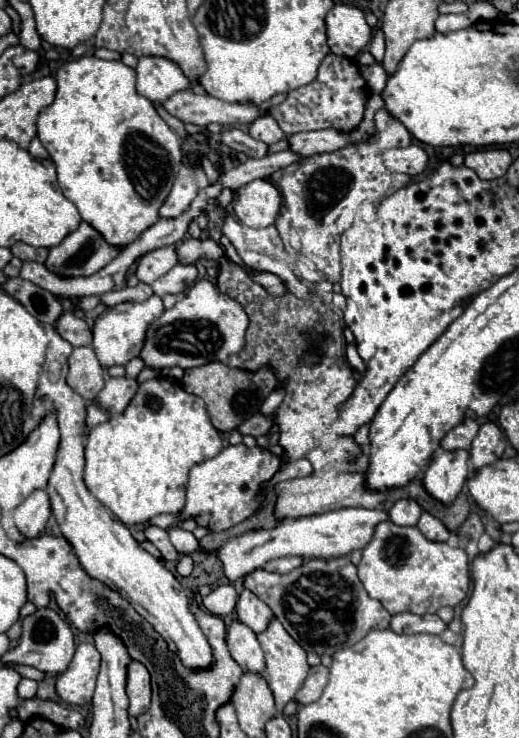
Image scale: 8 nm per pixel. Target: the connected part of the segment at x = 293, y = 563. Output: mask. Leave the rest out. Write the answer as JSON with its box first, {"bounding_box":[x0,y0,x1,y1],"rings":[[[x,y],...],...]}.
{"bounding_box":[265,557,303,573],"rings":[[[281,557],[281,559],[271,559],[265,563],[265,571],[277,571],[277,573],[289,573],[293,567],[299,567],[303,563],[301,557]]]}

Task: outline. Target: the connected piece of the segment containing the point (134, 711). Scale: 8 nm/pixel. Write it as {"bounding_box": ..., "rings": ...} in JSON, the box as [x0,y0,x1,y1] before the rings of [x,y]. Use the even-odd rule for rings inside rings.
{"bounding_box":[127,661,151,717],"rings":[[[131,661],[127,667],[127,697],[131,717],[137,717],[149,709],[151,703],[149,671],[137,661]]]}

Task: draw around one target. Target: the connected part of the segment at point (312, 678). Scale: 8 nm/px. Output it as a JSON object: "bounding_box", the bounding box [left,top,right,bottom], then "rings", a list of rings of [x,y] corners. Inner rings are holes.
{"bounding_box":[295,665,329,705],"rings":[[[317,665],[317,667],[311,667],[309,669],[309,675],[303,683],[303,687],[297,691],[295,699],[297,703],[301,705],[307,705],[307,703],[313,703],[321,697],[323,689],[325,689],[325,683],[327,683],[327,675],[329,675],[329,669],[325,665]]]}

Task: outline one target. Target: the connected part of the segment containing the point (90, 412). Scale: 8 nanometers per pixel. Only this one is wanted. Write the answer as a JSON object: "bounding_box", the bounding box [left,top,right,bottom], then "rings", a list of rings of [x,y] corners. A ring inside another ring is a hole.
{"bounding_box":[85,403,111,429],"rings":[[[89,403],[89,407],[87,407],[87,419],[85,419],[87,429],[91,429],[91,427],[95,427],[99,423],[105,423],[109,417],[111,417],[109,411],[101,411],[101,407],[97,407],[95,403]]]}

